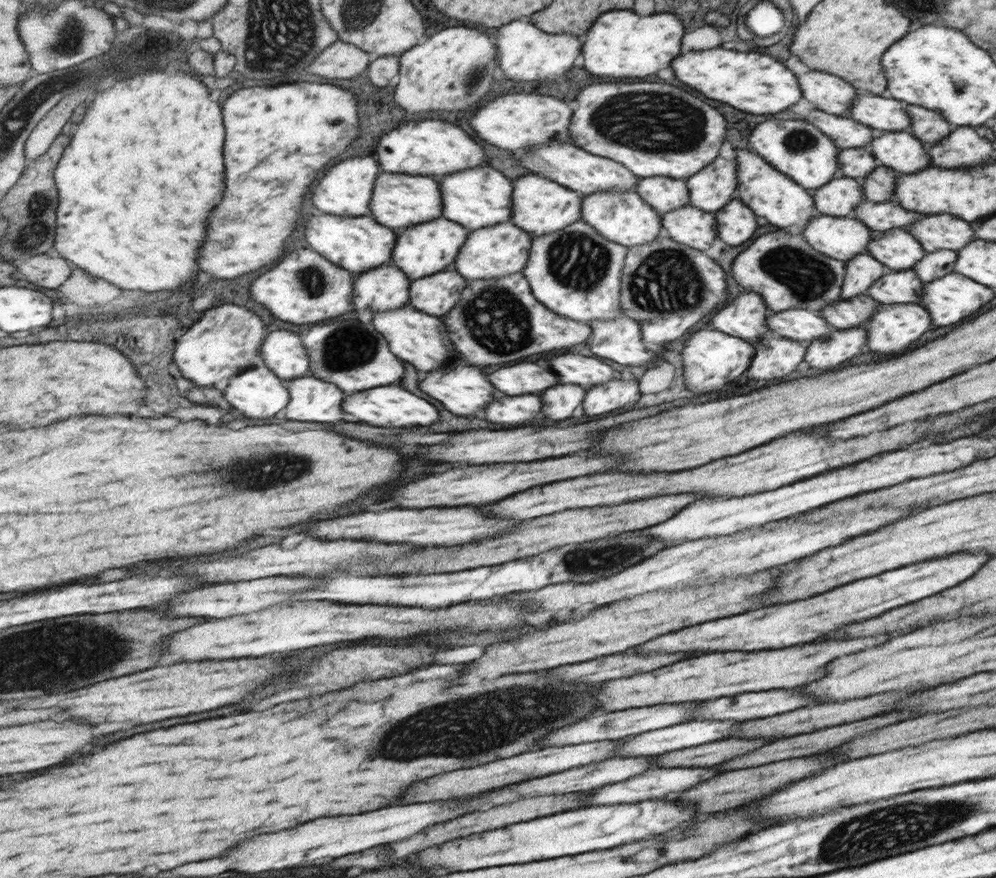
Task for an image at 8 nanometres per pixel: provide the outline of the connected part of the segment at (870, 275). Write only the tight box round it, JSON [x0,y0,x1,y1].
[842,253,887,299]

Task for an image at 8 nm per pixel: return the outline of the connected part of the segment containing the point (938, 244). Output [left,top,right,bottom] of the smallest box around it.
[907,214,976,252]

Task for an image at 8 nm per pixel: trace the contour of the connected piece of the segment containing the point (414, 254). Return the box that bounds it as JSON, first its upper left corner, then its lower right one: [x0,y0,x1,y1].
[392,218,467,282]

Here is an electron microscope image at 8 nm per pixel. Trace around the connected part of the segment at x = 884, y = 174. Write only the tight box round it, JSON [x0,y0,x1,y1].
[860,164,901,202]

